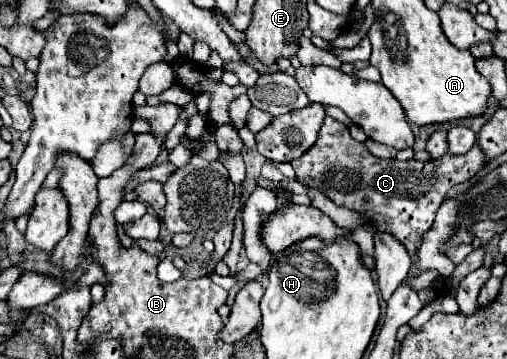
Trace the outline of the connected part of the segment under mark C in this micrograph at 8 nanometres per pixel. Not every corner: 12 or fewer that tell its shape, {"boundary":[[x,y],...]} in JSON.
{"boundary":[[325,116],[291,166],[303,186],[367,214],[413,258],[477,146],[431,162],[381,160]]}

